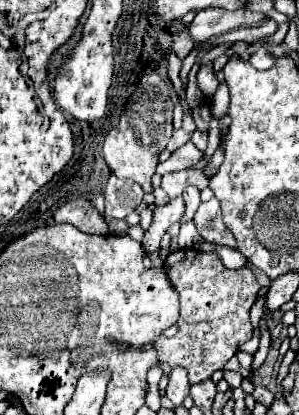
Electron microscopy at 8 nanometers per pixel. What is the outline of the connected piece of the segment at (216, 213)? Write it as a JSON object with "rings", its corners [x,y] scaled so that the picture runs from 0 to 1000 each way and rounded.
{"rings":[[[709,477],[709,482],[669,492],[669,501],[662,501],[656,516],[649,516],[649,535],[656,535],[662,564],[669,564],[682,578],[789,598],[789,578],[776,573],[776,559],[769,559],[769,554],[749,545],[749,535],[742,535],[736,487],[722,487],[722,477]]]}

